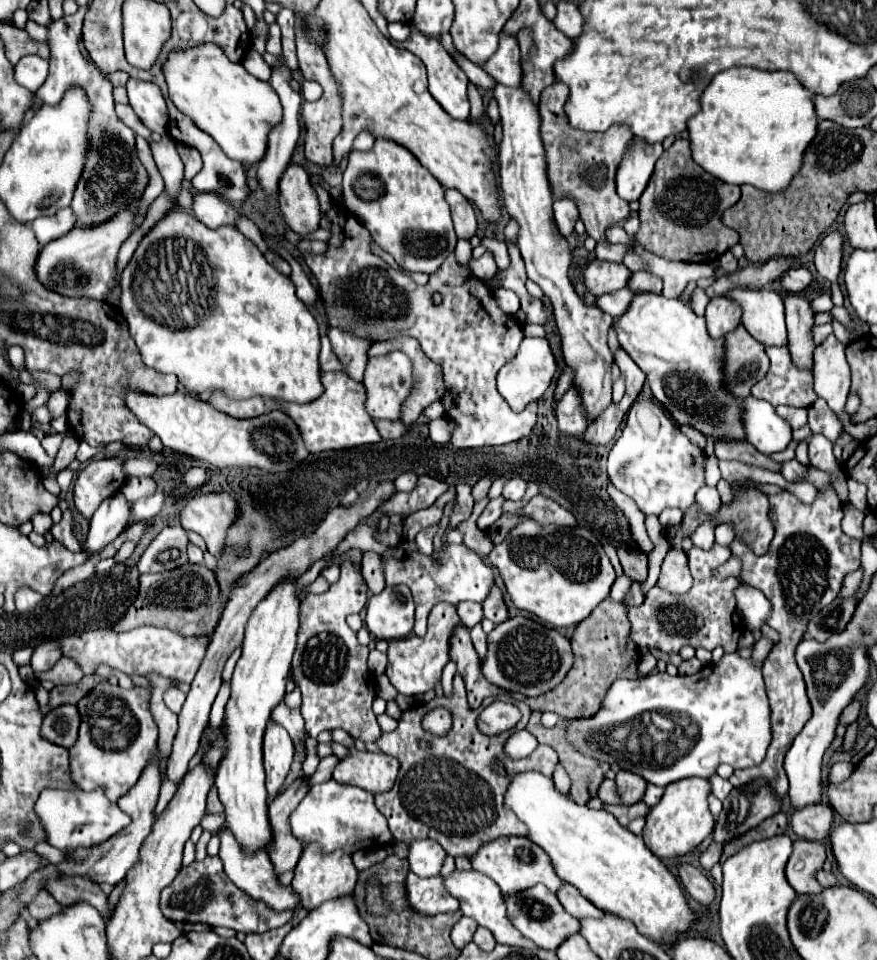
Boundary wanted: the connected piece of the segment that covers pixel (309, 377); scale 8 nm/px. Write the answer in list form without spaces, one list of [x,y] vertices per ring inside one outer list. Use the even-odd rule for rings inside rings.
[[[169,211],[139,243],[137,251],[133,253],[131,263],[127,269],[121,273],[121,303],[119,309],[125,315],[129,323],[129,331],[139,347],[141,359],[147,367],[153,367],[159,373],[173,373],[177,375],[179,383],[191,391],[191,393],[205,393],[205,391],[223,391],[229,395],[229,399],[249,399],[249,397],[267,397],[275,401],[285,401],[285,403],[311,403],[317,397],[323,395],[323,385],[321,385],[321,369],[319,369],[319,329],[315,317],[307,311],[305,303],[295,295],[295,285],[289,277],[281,275],[275,267],[271,267],[263,253],[243,235],[237,231],[237,227],[219,227],[219,229],[209,229],[201,221],[197,221],[193,215],[187,215],[183,211]],[[191,259],[203,259],[203,269],[195,269]]]

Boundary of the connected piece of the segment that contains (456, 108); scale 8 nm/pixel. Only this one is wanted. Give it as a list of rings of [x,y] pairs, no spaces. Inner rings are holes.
[[[415,31],[409,41],[405,43],[395,43],[397,47],[403,47],[411,53],[415,53],[427,67],[429,73],[429,93],[433,95],[433,99],[437,99],[437,103],[451,115],[457,119],[467,119],[469,117],[469,99],[467,99],[467,75],[461,71],[461,67],[453,61],[453,57],[445,51],[445,47],[441,45],[439,39],[429,39],[427,35],[421,35],[419,31]]]

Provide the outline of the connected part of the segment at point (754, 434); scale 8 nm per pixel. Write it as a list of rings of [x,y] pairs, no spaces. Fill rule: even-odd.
[[[747,397],[743,399],[743,405],[745,405],[747,441],[763,455],[785,451],[793,441],[789,423],[781,419],[775,413],[775,409],[761,399]]]

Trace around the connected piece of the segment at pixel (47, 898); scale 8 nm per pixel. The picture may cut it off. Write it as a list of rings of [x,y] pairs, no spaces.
[[[41,891],[41,895],[37,895],[37,899],[27,907],[27,911],[31,913],[31,917],[35,917],[37,921],[43,921],[43,919],[49,919],[53,915],[57,915],[57,911],[61,913],[61,905],[45,891]]]

